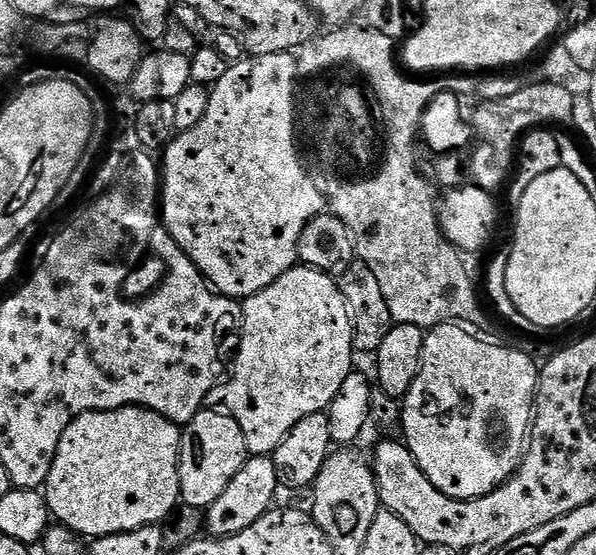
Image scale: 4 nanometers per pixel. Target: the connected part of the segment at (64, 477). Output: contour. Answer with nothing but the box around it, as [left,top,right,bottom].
[43,408,181,538]

